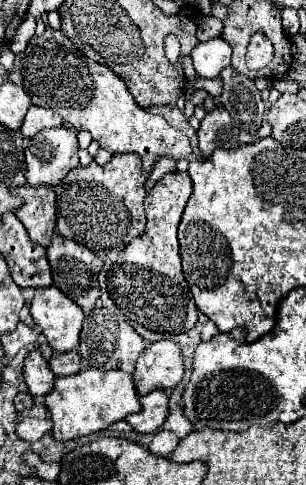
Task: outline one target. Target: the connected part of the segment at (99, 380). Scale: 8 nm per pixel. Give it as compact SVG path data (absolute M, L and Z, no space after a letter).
M85 369L75 375L57 377L55 387L49 395L45 395L43 405L51 413L53 429L51 435L57 441L69 441L75 437L97 433L109 427L115 421L125 419L131 413L139 413L139 395L131 381L131 375L125 371L101 371L101 369Z

